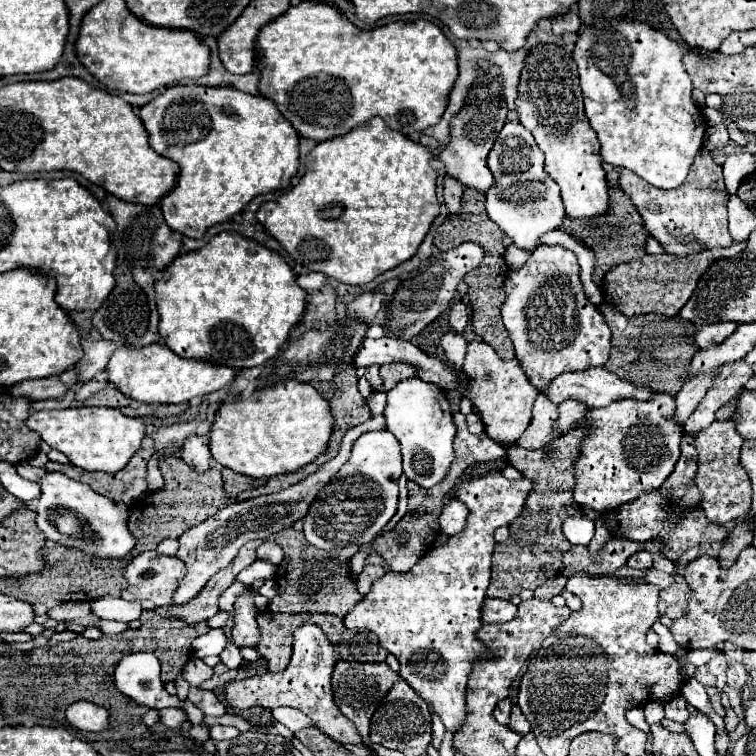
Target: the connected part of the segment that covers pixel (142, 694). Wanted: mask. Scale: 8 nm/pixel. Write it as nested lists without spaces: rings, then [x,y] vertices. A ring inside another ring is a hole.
[[[153,653],[125,655],[115,669],[115,685],[125,697],[149,709],[182,708],[181,700],[170,695],[159,679],[161,665]]]

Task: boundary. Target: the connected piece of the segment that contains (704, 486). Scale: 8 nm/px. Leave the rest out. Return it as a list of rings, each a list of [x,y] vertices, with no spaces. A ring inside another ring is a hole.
[[[735,419],[715,421],[709,427],[701,429],[693,437],[693,445],[697,449],[699,461],[695,483],[701,491],[701,507],[705,509],[707,519],[717,525],[725,525],[747,515],[751,511],[751,481],[739,463],[743,437],[737,433]],[[703,467],[707,471],[703,471]]]

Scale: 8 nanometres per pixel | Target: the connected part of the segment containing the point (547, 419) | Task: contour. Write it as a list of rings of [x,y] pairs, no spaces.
[[[539,393],[533,405],[533,419],[515,445],[525,447],[525,449],[545,447],[553,437],[559,435],[559,431],[555,429],[557,417],[559,417],[557,405],[553,405],[543,393]]]

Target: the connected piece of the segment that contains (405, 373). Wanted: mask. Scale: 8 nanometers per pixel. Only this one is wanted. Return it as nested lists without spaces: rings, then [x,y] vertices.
[[[393,363],[393,365],[383,365],[381,367],[381,389],[377,391],[389,391],[393,385],[397,385],[399,381],[403,379],[409,379],[415,375],[415,367],[413,365],[407,365],[407,363]]]

